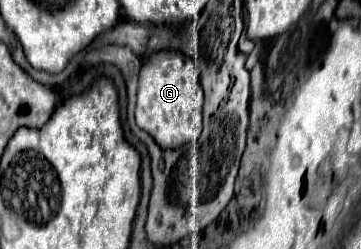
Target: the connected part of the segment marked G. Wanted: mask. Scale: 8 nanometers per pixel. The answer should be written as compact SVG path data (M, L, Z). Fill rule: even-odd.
M158 52L144 62L140 72L136 124L146 130L162 150L196 144L202 132L202 100L204 92L194 60L182 56L180 52Z

